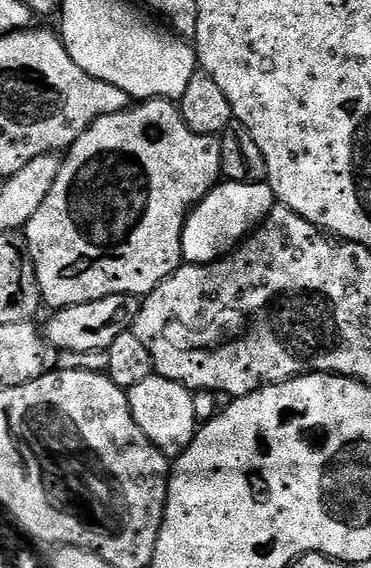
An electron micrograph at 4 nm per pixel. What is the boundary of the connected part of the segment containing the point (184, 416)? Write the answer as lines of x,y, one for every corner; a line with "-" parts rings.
161,373
148,375
139,385
128,388
131,413
143,429
145,436
159,448
166,457
182,455
191,445
199,430
195,413
194,392
184,383

